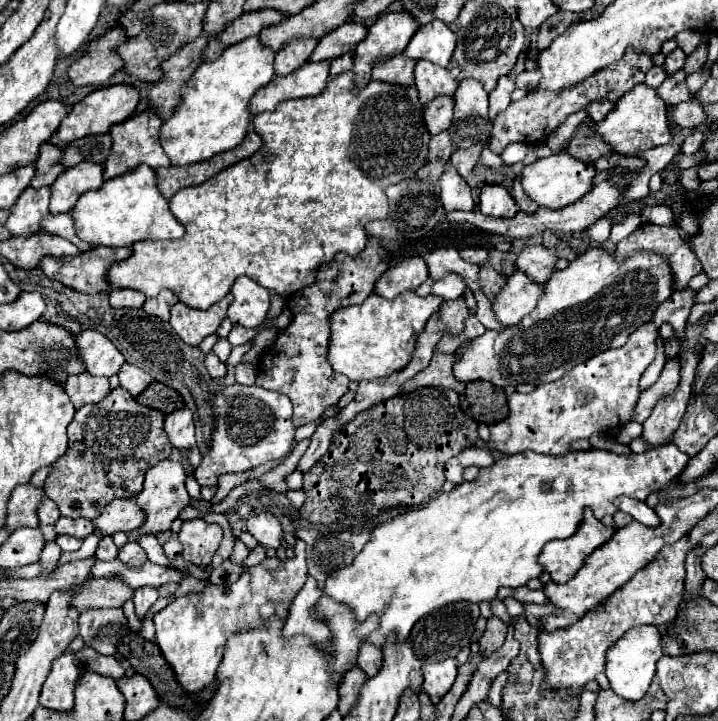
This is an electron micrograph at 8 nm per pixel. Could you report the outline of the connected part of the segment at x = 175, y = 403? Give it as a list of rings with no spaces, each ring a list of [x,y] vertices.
[[[152,382],[144,392],[140,392],[140,396],[136,396],[136,402],[140,402],[142,406],[160,410],[164,414],[170,414],[178,408],[184,408],[180,394],[174,392],[172,388],[164,386],[162,382]]]

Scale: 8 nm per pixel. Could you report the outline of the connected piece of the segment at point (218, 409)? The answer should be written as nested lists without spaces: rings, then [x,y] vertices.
[[[230,384],[216,394],[214,400],[214,430],[208,454],[194,470],[200,486],[214,486],[220,474],[244,472],[270,460],[282,460],[294,446],[292,404],[288,396],[260,386]]]

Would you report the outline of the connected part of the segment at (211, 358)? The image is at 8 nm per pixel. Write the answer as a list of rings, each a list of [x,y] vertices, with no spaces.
[[[210,352],[210,354],[206,356],[204,364],[206,364],[206,370],[208,370],[208,374],[210,374],[212,378],[224,378],[224,376],[226,376],[226,364],[220,362],[214,352]]]

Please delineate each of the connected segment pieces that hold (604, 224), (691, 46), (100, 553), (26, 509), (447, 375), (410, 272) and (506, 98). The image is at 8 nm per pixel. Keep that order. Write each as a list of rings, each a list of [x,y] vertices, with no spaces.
[[[606,216],[604,218],[600,218],[596,224],[592,224],[588,230],[590,230],[590,236],[592,236],[592,240],[600,246],[600,244],[604,244],[606,240],[608,240],[608,236],[610,236],[610,228],[612,228],[612,224],[606,220]]]
[[[680,32],[676,34],[676,42],[678,42],[678,48],[686,52],[686,56],[690,56],[700,42],[700,34],[698,32]]]
[[[110,536],[102,538],[100,544],[98,544],[98,548],[96,548],[96,558],[98,560],[114,560],[116,556],[118,556],[118,548],[112,542],[112,538]]]
[[[22,484],[18,488],[14,488],[10,502],[8,502],[8,522],[6,528],[10,532],[14,532],[20,526],[28,526],[28,528],[36,528],[36,508],[40,504],[40,500],[46,498],[42,488],[34,488],[30,484]]]
[[[436,352],[430,360],[430,366],[424,368],[422,372],[418,372],[412,380],[408,380],[402,388],[402,392],[412,392],[420,386],[444,386],[444,388],[452,388],[456,392],[462,392],[466,384],[454,380],[452,364],[454,364],[454,354]]]
[[[420,256],[404,258],[400,264],[388,268],[380,276],[380,280],[374,286],[374,292],[382,298],[392,300],[400,292],[416,290],[426,278],[428,278],[428,266]]]
[[[508,76],[498,80],[498,86],[490,92],[490,98],[488,98],[490,100],[490,112],[488,112],[490,118],[494,118],[500,110],[504,110],[510,104],[510,94],[512,94],[514,88],[516,86]]]

